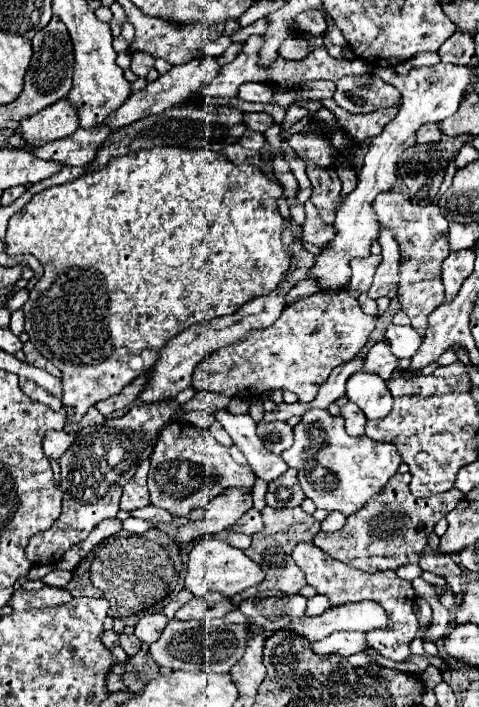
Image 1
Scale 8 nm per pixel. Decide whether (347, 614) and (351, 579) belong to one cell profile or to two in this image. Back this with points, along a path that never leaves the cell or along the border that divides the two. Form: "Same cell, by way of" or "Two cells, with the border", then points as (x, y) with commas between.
Two cells, with the border (330, 607), (363, 600), (374, 600), (382, 604), (390, 616), (390, 627), (366, 633)

